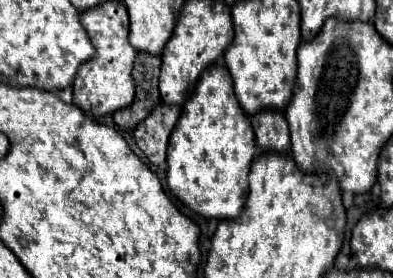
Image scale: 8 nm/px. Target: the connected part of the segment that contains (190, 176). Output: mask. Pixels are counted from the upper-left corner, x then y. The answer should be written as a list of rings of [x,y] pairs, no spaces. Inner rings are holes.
[[[213,63],[201,73],[169,137],[169,189],[177,199],[203,217],[233,219],[245,205],[249,193],[247,173],[255,153],[257,145],[253,127],[233,93],[231,73],[223,63]]]

